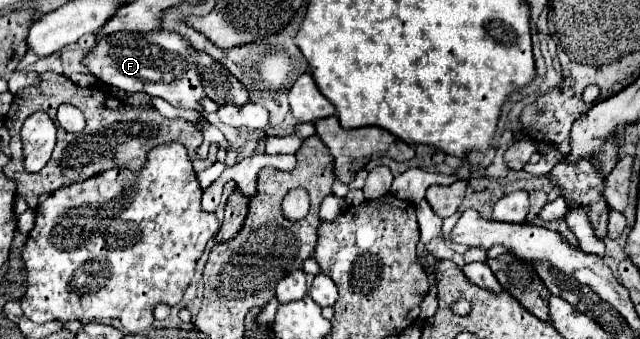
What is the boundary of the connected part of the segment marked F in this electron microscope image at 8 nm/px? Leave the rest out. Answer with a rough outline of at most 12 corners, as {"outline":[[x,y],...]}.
{"outline":[[168,31],[98,37],[100,83],[198,109],[190,43]]}

